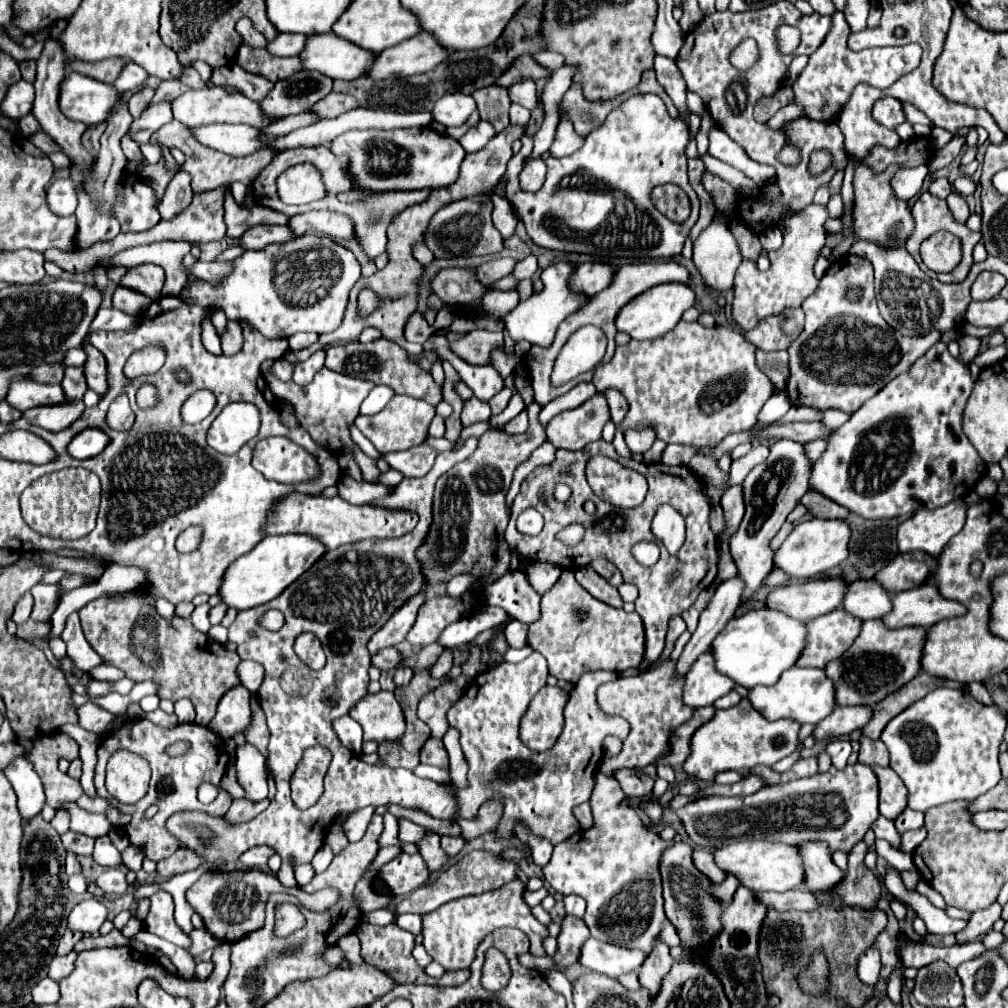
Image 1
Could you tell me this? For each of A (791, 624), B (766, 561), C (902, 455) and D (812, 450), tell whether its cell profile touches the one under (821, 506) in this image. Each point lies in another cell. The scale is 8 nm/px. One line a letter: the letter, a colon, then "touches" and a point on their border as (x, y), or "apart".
A: apart
B: touches (804, 493)
C: touches (830, 498)
D: apart

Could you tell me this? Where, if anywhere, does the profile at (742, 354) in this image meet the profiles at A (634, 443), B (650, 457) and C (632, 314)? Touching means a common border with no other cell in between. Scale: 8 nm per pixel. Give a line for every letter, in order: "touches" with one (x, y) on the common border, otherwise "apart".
A: touches (643, 429)
B: touches (662, 440)
C: touches (659, 336)

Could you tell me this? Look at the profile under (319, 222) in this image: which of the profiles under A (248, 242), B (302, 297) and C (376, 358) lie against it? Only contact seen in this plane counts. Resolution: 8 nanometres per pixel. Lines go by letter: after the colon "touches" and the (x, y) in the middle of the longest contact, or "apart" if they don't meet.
A: touches (292, 231)
B: touches (316, 235)
C: apart

